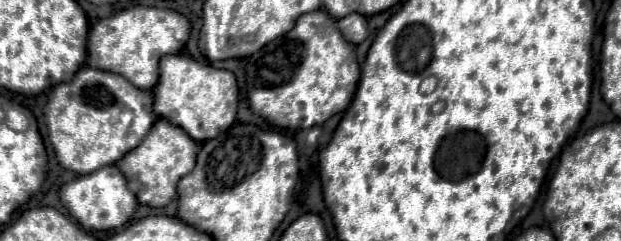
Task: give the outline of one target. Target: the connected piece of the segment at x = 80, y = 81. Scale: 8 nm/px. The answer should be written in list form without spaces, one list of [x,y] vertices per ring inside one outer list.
[[[83,66],[71,82],[57,84],[53,90],[53,98],[45,106],[45,122],[57,160],[63,168],[77,174],[95,172],[107,164],[115,164],[117,160],[121,160],[131,148],[135,148],[135,144],[139,144],[139,140],[143,140],[155,120],[157,118],[153,112],[153,94],[149,90],[135,88],[119,74],[93,70],[89,66]]]

